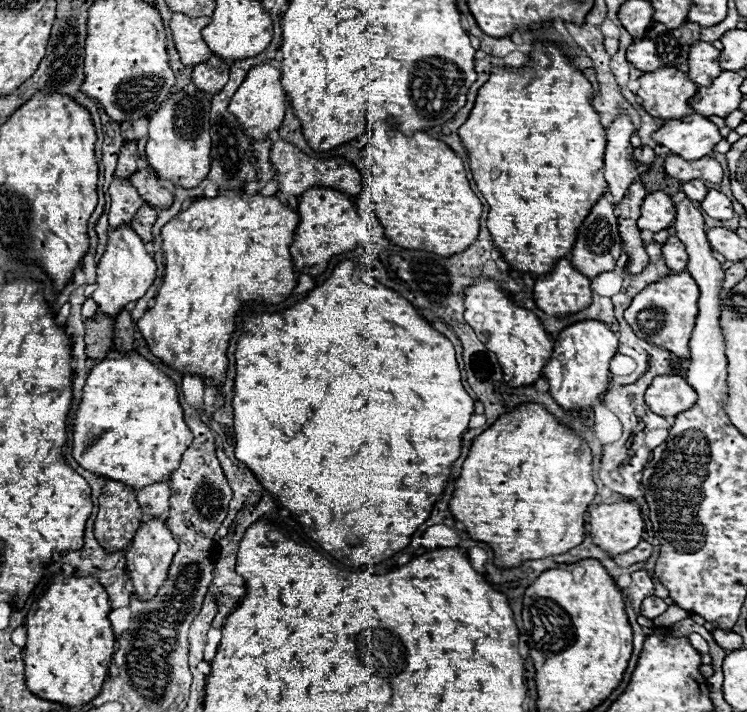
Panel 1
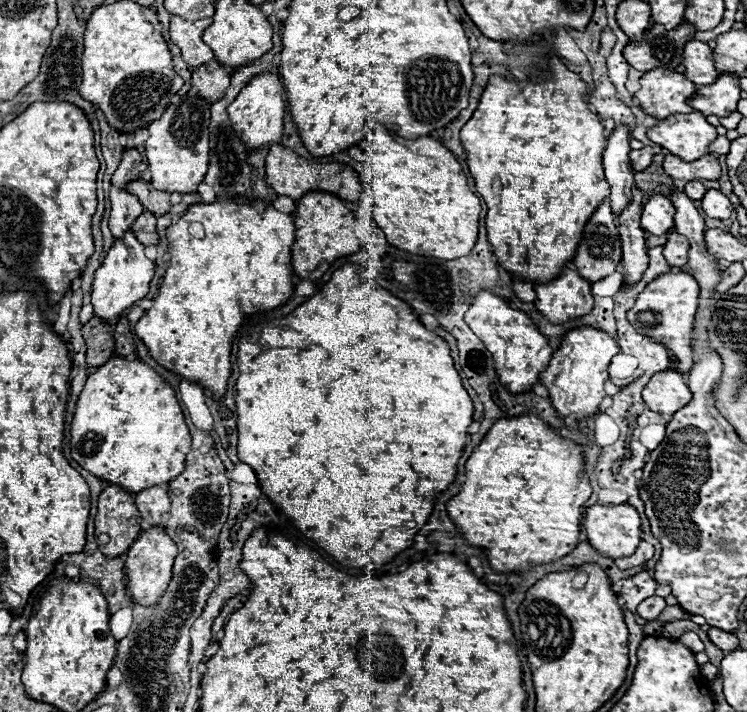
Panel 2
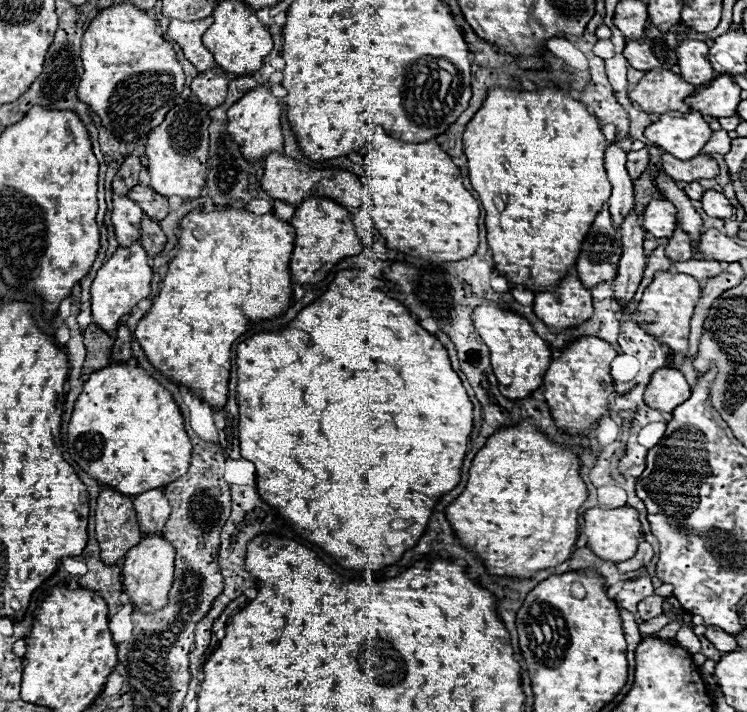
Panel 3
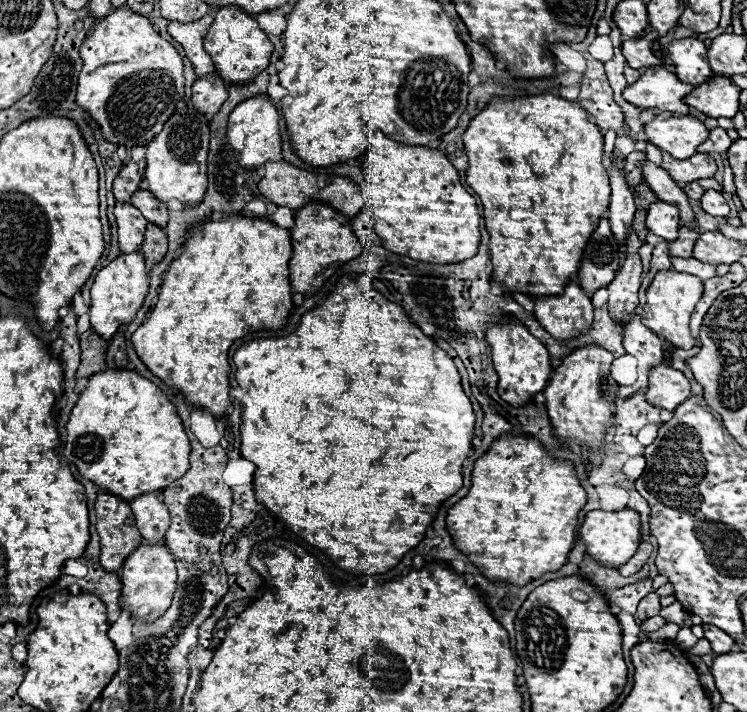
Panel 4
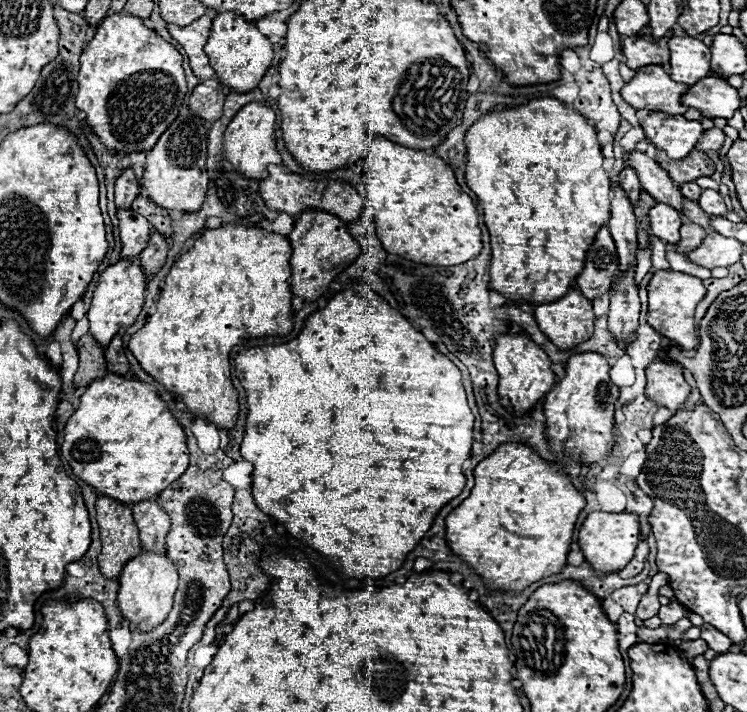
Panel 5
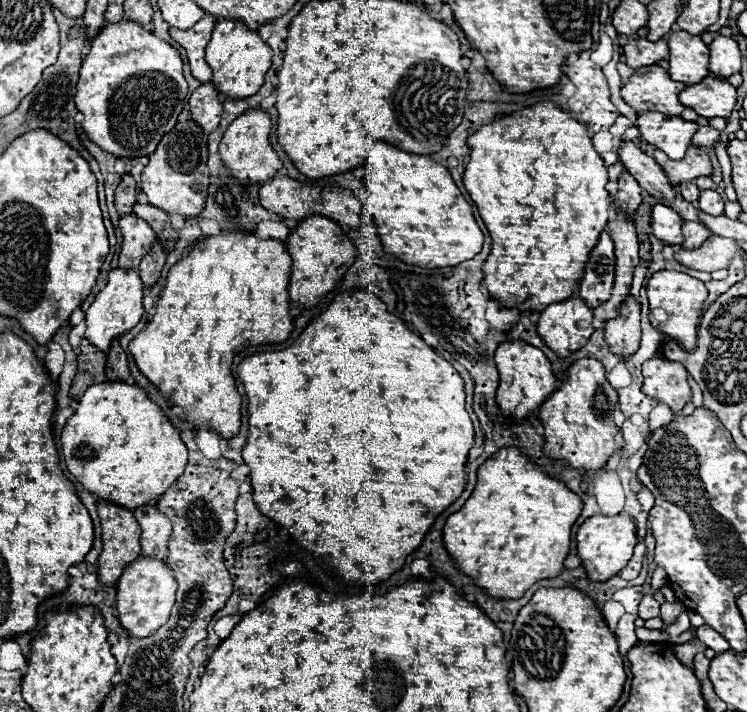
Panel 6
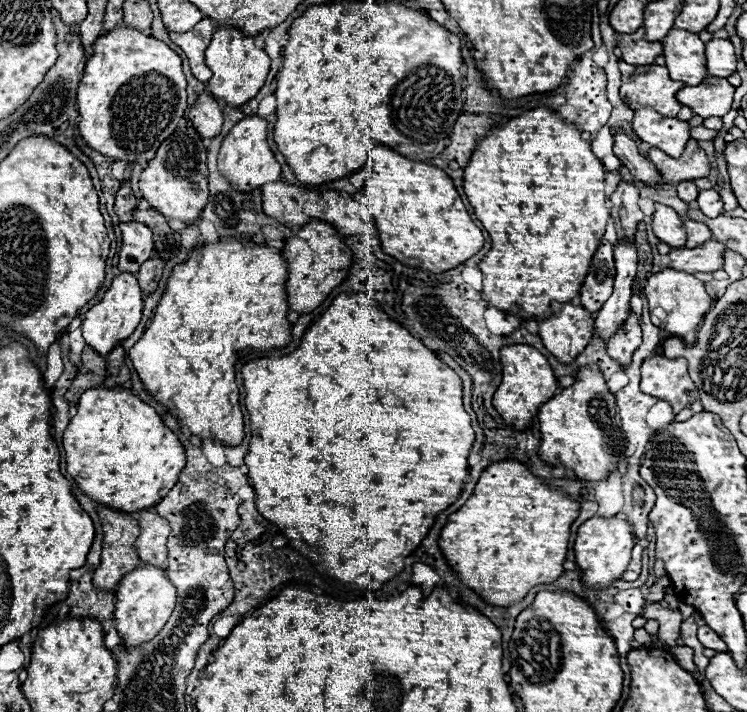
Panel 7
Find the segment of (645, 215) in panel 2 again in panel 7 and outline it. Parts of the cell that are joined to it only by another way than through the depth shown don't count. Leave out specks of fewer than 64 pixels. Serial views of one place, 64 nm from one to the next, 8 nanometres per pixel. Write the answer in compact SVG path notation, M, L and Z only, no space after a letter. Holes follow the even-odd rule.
M656 204L656 212L652 216L652 230L658 240L666 242L670 248L684 248L686 244L684 222L670 206Z

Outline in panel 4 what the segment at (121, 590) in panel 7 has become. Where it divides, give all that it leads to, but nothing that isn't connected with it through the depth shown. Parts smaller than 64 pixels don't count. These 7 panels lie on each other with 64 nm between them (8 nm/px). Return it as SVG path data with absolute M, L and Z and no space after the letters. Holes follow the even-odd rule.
M164 544L158 546L140 546L136 552L132 552L120 572L122 580L122 610L128 610L134 618L140 618L144 622L158 620L172 602L172 594L176 590L176 564L174 556L168 552Z

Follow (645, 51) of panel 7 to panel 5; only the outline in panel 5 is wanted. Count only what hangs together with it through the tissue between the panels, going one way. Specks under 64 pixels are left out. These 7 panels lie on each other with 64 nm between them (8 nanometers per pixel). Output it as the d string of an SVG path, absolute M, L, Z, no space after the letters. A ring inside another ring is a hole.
M666 34L658 42L652 42L650 36L630 36L622 42L622 52L626 56L626 66L638 70L648 64L666 64L670 58L668 40L672 34Z

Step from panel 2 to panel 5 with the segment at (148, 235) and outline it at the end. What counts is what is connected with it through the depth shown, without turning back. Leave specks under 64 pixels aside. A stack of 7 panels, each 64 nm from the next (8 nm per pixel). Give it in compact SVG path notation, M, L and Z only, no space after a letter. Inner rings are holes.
M152 232L148 246L140 254L140 266L146 274L146 278L154 278L154 274L164 266L166 252L168 252L166 240L158 232Z

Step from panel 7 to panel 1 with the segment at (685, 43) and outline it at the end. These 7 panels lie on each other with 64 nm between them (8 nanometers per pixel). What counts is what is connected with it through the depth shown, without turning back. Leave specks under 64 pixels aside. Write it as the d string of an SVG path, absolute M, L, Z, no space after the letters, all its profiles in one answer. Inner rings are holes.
M696 42L694 46L690 46L688 78L694 80L698 86L710 86L712 80L718 78L718 74L722 72L718 66L718 56L720 50L716 50L708 42Z

